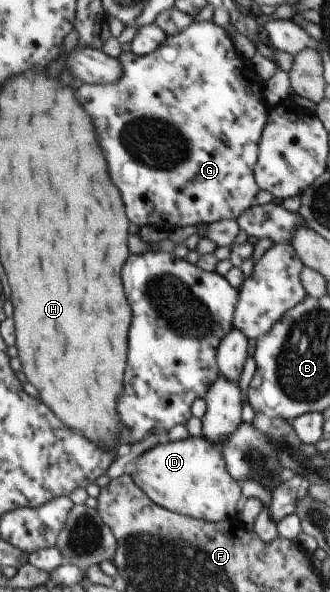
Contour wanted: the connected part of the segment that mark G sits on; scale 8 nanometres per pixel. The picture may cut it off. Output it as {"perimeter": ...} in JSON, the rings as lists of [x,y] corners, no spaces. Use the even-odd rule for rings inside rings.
{"perimeter":[[[212,21],[191,22],[180,33],[166,36],[158,50],[145,56],[134,52],[120,52],[116,58],[123,67],[121,79],[113,84],[82,85],[80,87],[80,103],[88,107],[88,115],[96,119],[96,131],[100,131],[100,147],[104,147],[104,155],[108,155],[108,167],[112,167],[112,179],[116,179],[116,187],[124,191],[124,203],[128,203],[128,219],[136,227],[150,226],[169,231],[177,227],[202,226],[220,220],[236,220],[239,215],[255,205],[256,192],[259,189],[253,167],[257,162],[258,143],[266,126],[266,107],[260,95],[258,85],[254,85],[252,67],[246,65],[244,58],[232,47],[226,30]]]}

